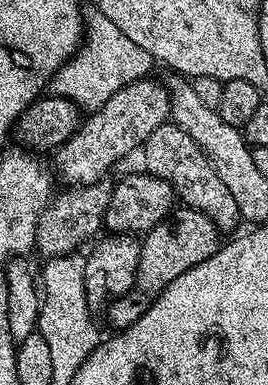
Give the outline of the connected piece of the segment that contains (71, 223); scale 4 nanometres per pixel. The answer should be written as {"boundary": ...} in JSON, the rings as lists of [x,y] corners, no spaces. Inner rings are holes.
{"boundary":[[[104,177],[95,183],[71,185],[63,189],[67,191],[61,192],[60,195],[58,192],[52,198],[47,208],[39,215],[39,225],[35,230],[37,251],[40,251],[43,257],[78,252],[79,246],[86,239],[94,240],[104,230],[113,190],[112,180],[109,180],[110,178]]]}

